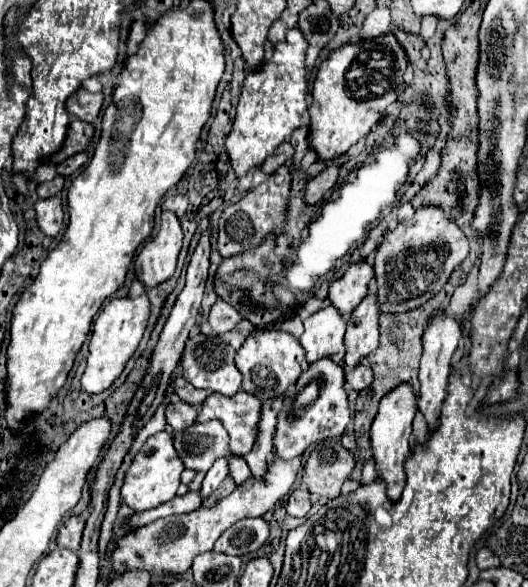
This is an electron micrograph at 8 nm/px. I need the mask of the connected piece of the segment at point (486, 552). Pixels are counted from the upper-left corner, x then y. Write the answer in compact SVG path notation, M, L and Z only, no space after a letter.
M480 548L478 552L476 552L476 564L478 564L478 568L480 570L486 570L486 568L496 568L496 566L500 566L500 558L490 550L490 548Z

